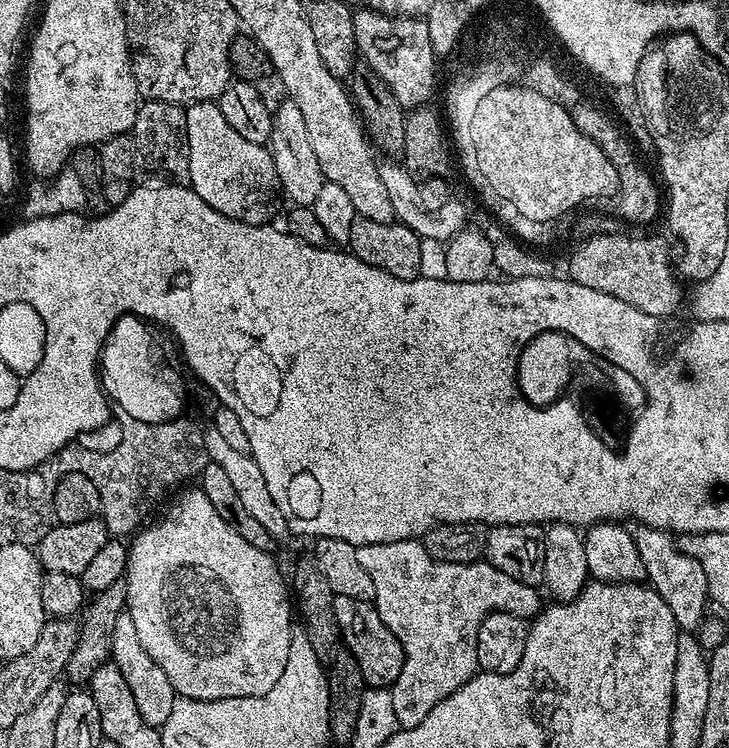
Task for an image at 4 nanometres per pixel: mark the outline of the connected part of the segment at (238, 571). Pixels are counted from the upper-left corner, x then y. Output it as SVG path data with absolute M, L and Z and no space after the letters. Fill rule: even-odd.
M183 492L179 493L181 496L177 498L176 505L157 524L149 523L131 537L128 544L128 569L123 578L128 599L126 614L138 629L138 638L145 647L146 654L150 654L150 658L154 658L154 662L162 666L166 678L170 678L170 686L174 686L177 697L186 700L221 700L261 696L274 687L278 678L282 678L282 670L286 670L286 658L290 655L290 638L294 631L294 604L290 599L290 588L286 583L285 573L284 576L280 573L272 552L258 550L258 546L250 546L250 542L245 542L239 534L234 534L234 530L230 530L230 526L226 526L226 522L218 518L218 510L210 506L210 498L206 498L204 492Z

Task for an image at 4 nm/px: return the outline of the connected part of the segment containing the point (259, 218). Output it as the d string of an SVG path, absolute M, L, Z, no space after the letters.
M203 100L185 107L188 144L188 184L208 206L235 221L248 225L267 225L280 198L280 180L274 167L271 151L263 144L249 142L238 134L226 118L217 101Z

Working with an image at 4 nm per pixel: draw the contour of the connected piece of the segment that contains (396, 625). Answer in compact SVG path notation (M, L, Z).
M419 539L402 542L386 542L385 544L361 544L356 549L358 562L370 579L374 581L375 606L378 614L382 614L382 622L390 626L394 638L402 642L404 665L402 674L398 674L398 682L390 691L394 698L394 714L398 714L401 729L416 728L442 698L454 694L471 676L475 676L478 662L478 626L482 626L482 618L491 612L505 612L531 621L540 613L542 601L533 585L526 582L514 582L510 574L502 574L502 570L487 562L474 564L447 564L438 562L426 554L423 543Z

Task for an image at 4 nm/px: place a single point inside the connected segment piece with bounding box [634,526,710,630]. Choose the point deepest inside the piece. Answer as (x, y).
(677, 577)

